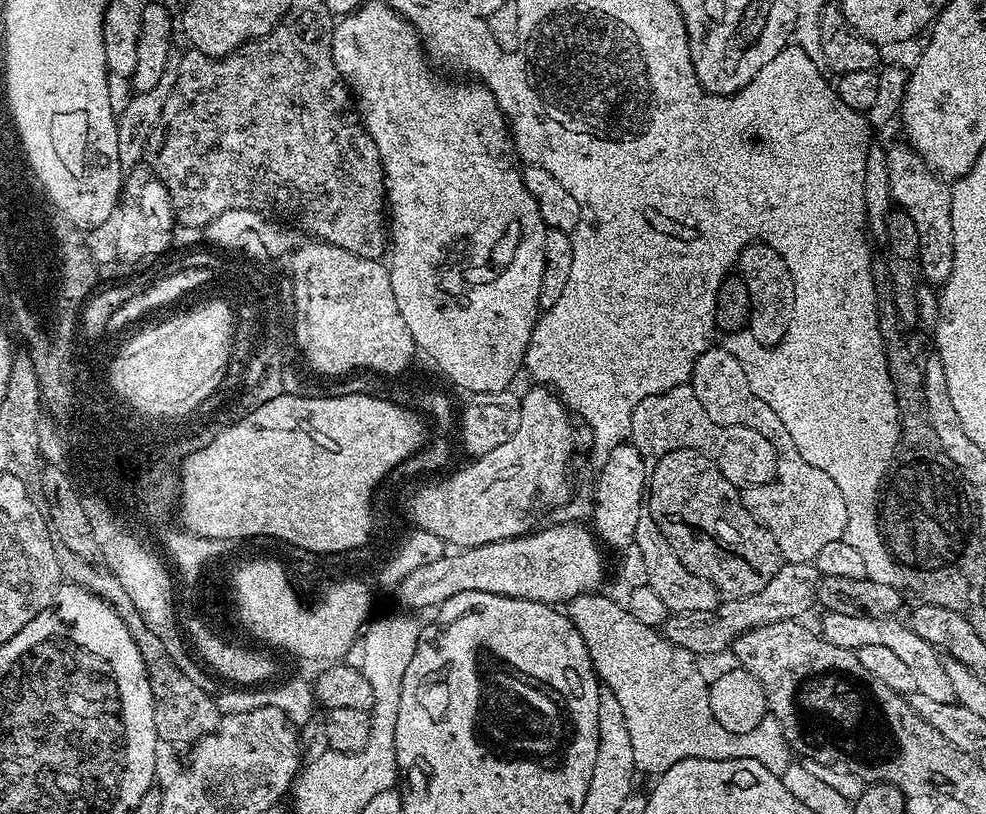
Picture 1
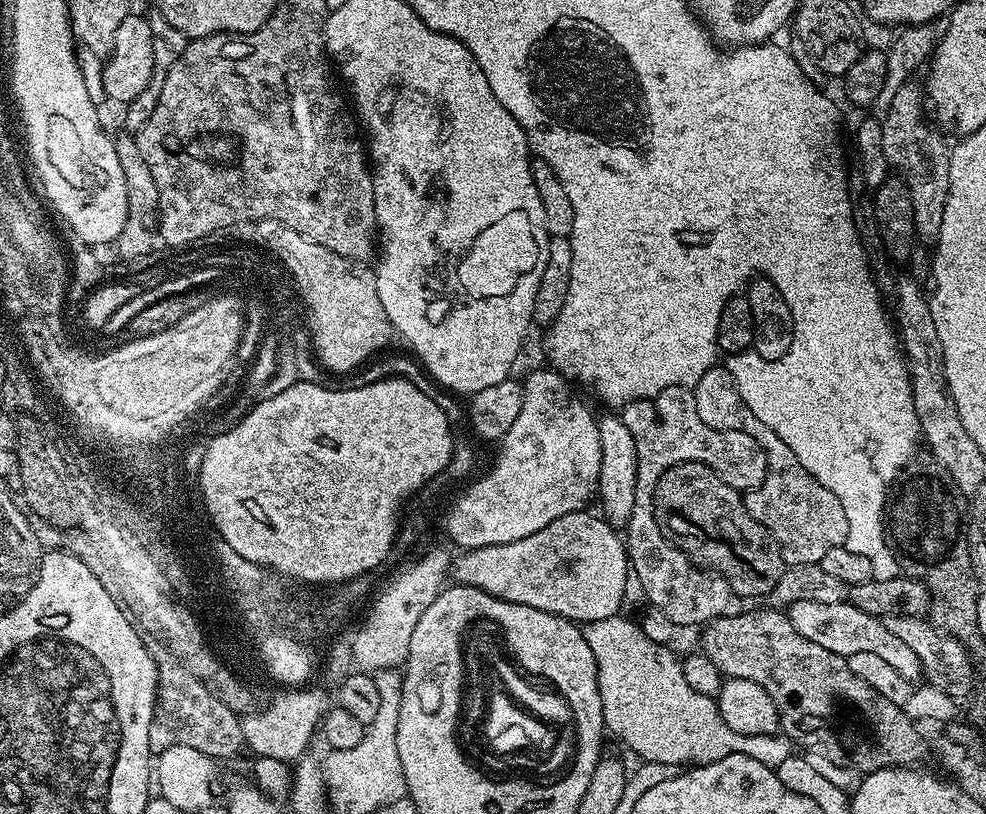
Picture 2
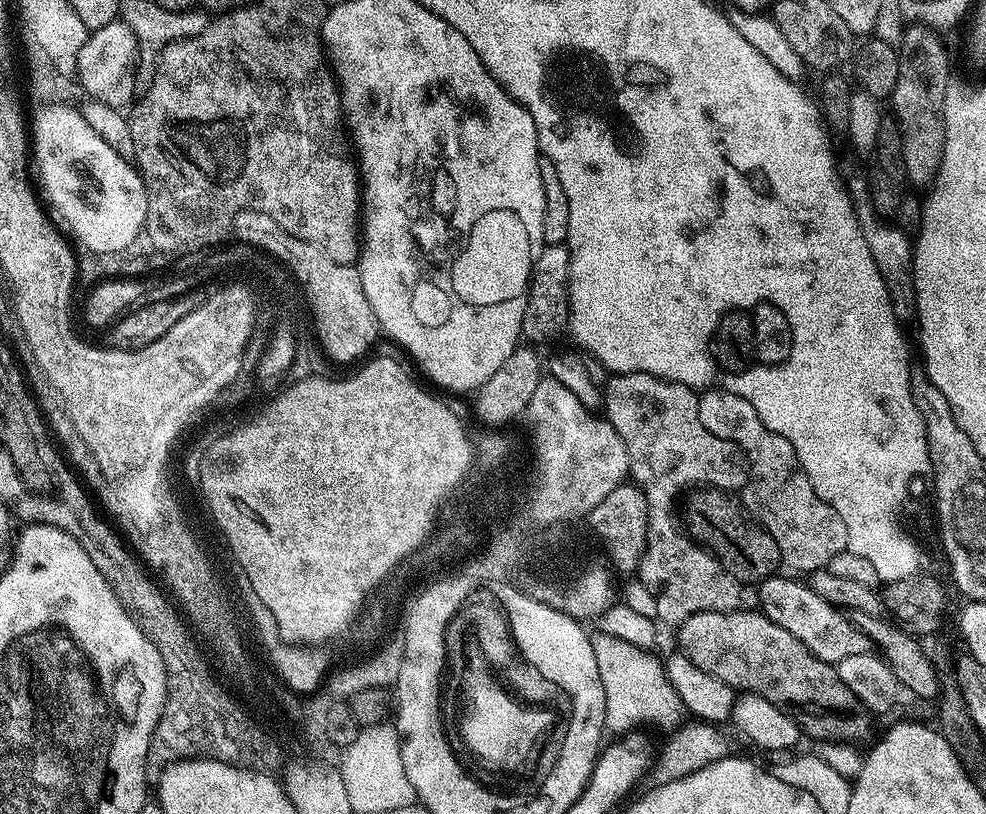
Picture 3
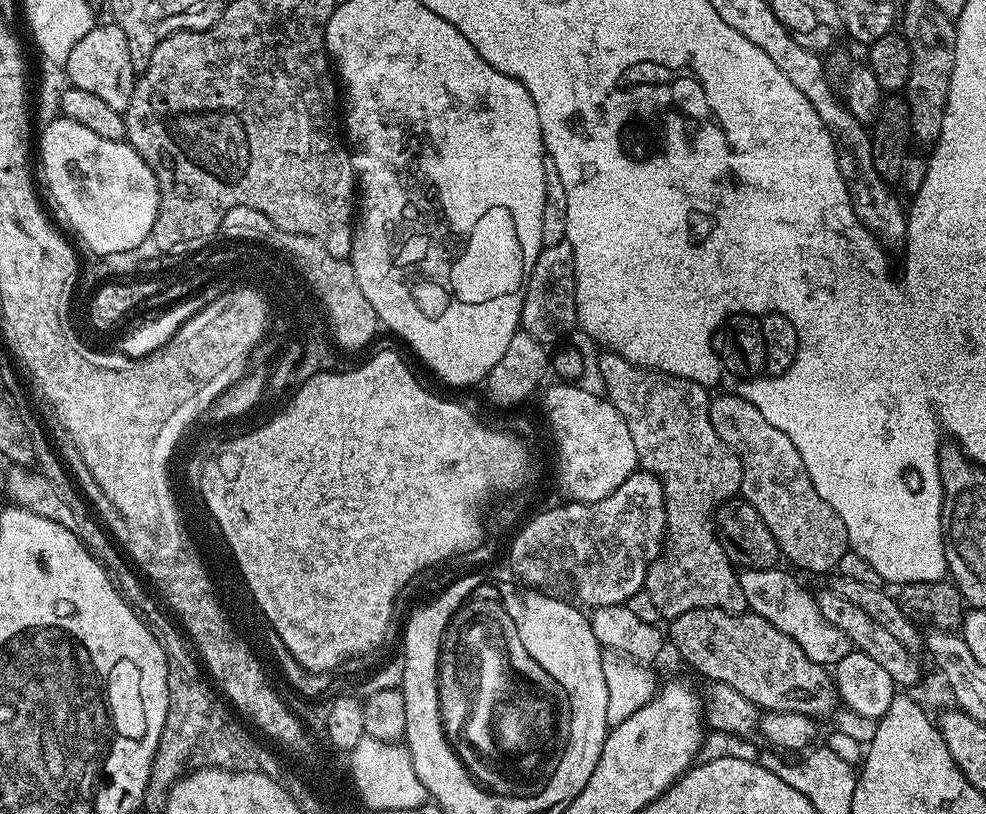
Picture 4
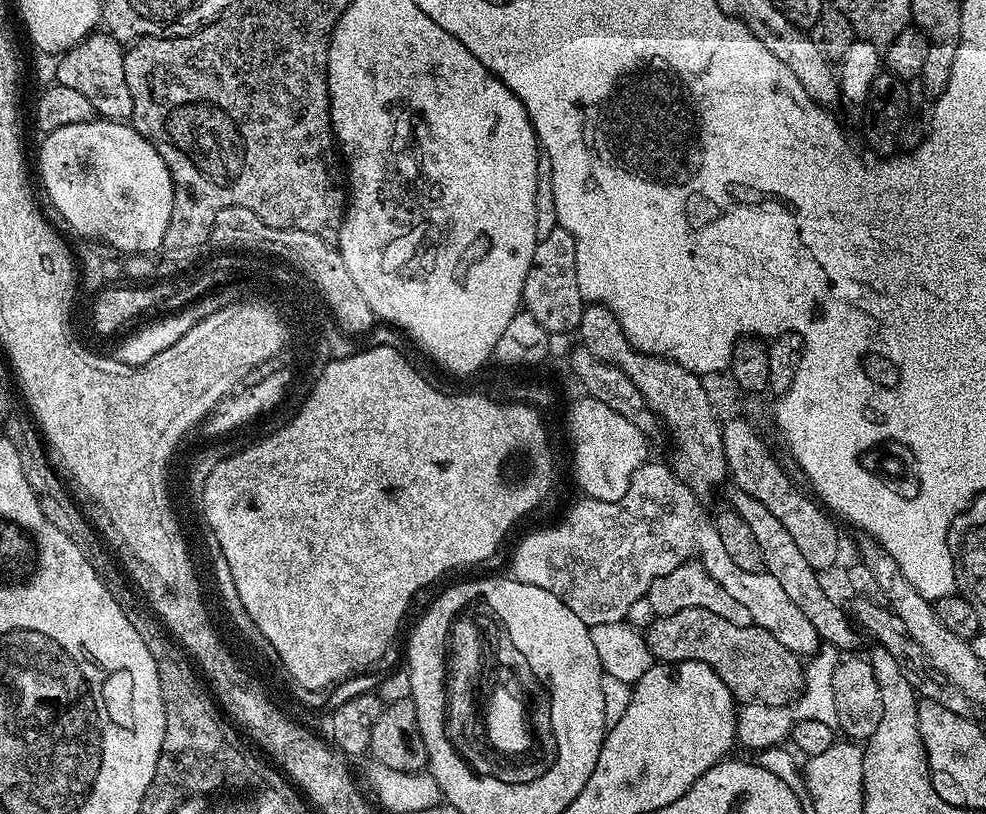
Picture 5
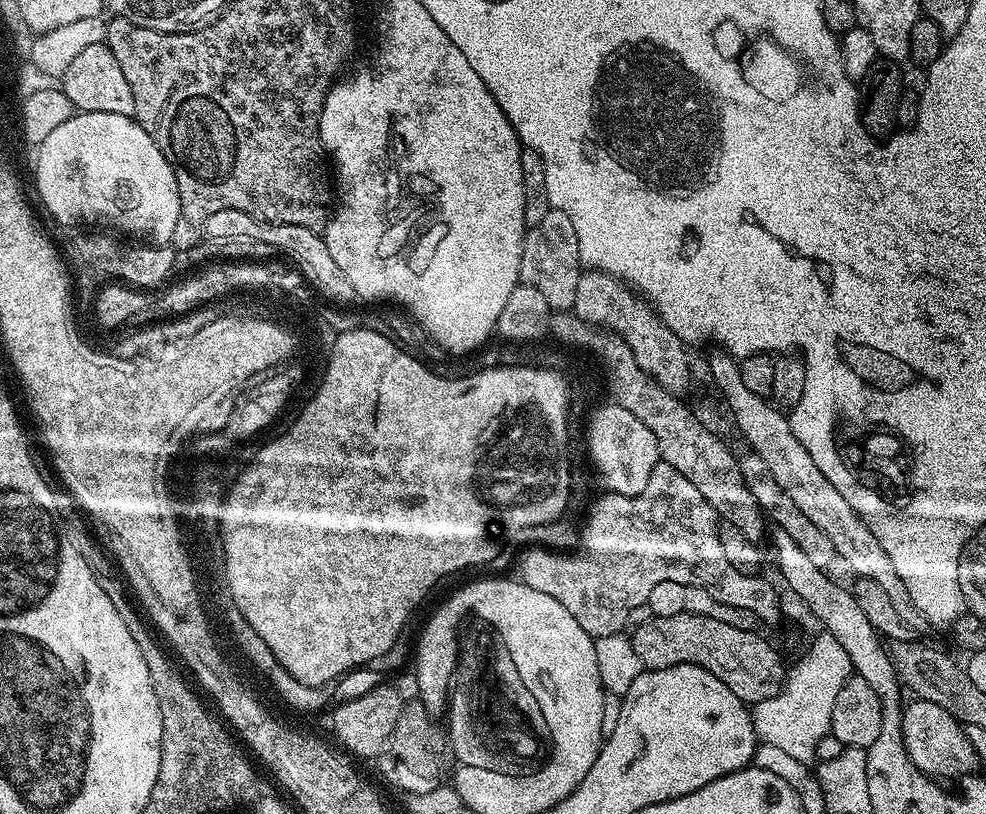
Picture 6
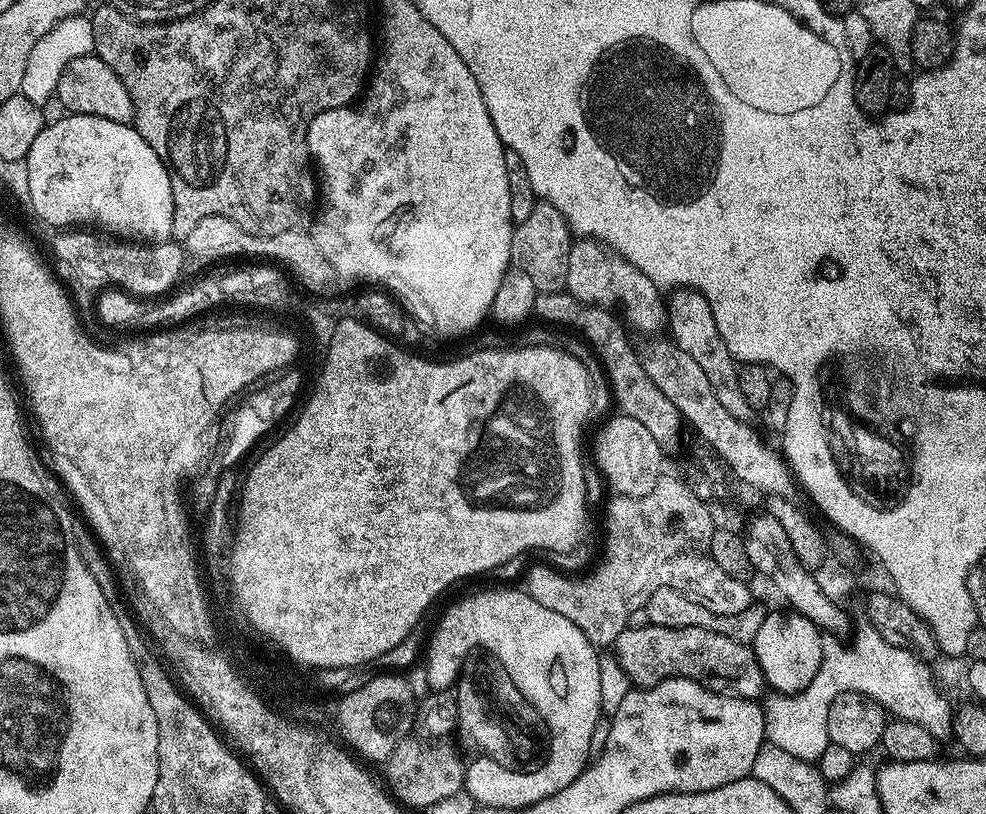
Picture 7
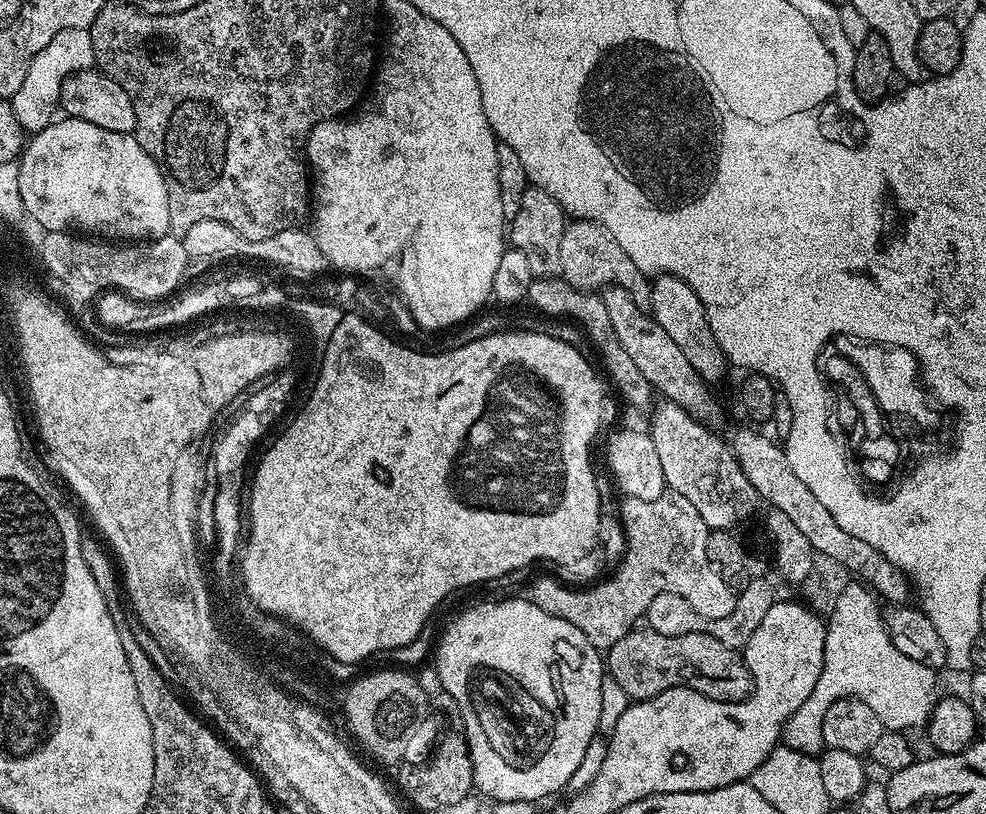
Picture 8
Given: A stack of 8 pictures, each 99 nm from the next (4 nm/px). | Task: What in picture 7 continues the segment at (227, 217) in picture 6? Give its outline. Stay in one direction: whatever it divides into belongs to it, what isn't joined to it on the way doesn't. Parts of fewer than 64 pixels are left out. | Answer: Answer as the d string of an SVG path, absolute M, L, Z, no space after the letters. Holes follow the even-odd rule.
M211 216L202 218L202 222L198 222L194 230L190 230L190 234L182 241L182 247L188 256L193 252L229 252L232 258L239 258L245 253L250 256L260 256L260 258L276 255L279 261L289 262L295 283L299 287L301 284L308 292L331 293L332 283L337 283L338 280L334 266L326 262L326 254L318 250L318 242L314 242L314 238L307 231L295 228L273 236L255 236L242 230L240 224L233 224L230 218Z

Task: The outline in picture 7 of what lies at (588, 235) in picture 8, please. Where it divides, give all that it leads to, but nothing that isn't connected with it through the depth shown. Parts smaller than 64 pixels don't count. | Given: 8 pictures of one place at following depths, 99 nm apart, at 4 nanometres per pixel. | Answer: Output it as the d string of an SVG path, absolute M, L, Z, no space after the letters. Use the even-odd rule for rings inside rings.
M580 238L573 243L566 291L583 304L597 304L600 308L618 310L629 329L637 328L640 332L665 331L668 306L660 285L646 278L638 266L595 239Z

